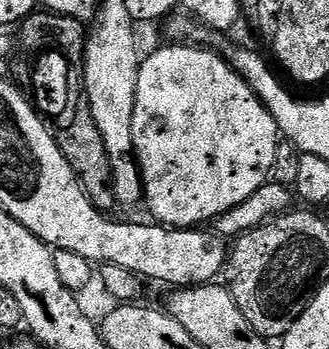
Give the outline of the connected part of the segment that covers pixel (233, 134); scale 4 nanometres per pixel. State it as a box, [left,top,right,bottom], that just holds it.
[132,42,278,228]

